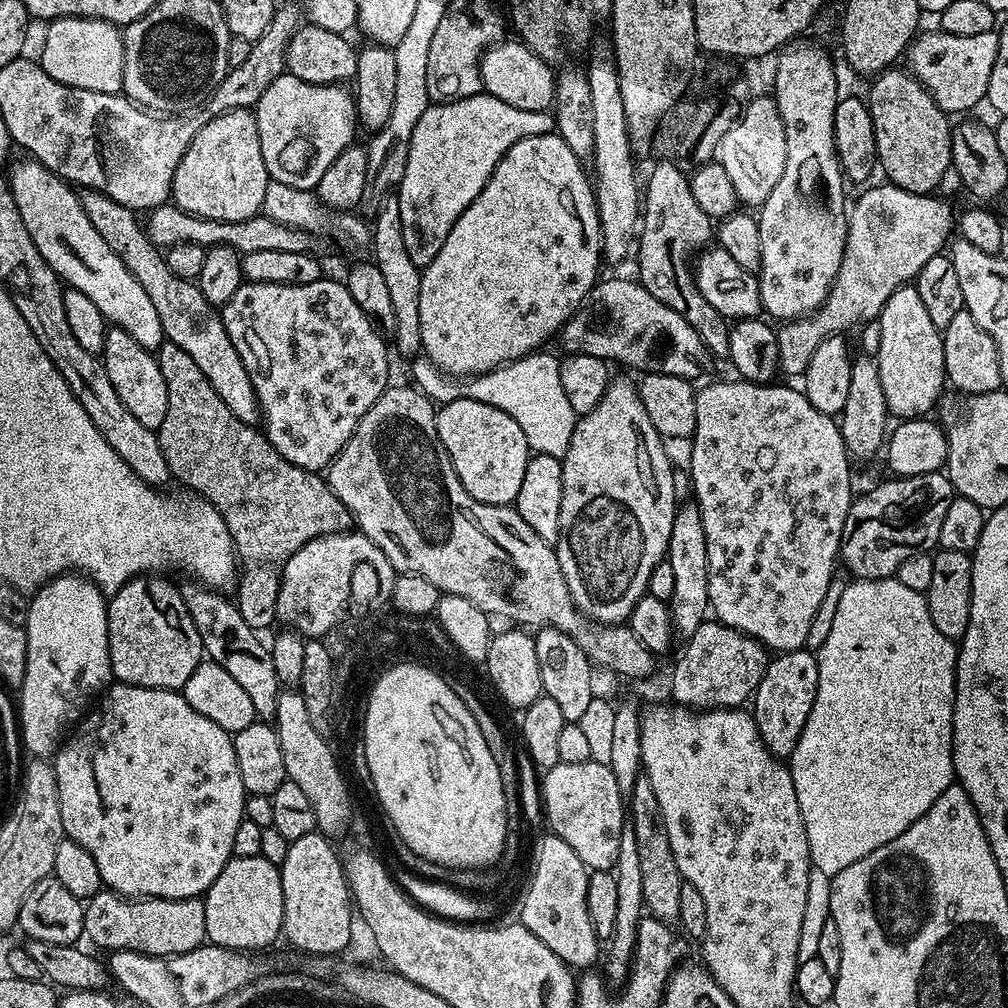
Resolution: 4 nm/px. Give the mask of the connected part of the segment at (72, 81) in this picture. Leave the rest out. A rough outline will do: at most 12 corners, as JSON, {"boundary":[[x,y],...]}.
{"boundary":[[53,20],[38,63],[71,88],[119,93],[124,38],[104,20]]}

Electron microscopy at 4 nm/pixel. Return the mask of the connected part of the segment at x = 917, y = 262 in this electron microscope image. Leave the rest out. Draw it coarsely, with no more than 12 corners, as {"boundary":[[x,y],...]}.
{"boundary":[[894,183],[847,213],[823,304],[779,325],[803,375],[828,336],[875,321],[945,251],[954,212]]}

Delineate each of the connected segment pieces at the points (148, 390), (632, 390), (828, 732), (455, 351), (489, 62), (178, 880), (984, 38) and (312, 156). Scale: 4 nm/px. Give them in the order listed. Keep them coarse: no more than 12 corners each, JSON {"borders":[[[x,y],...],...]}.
{"borders":[[[109,327],[102,353],[122,406],[159,430],[174,399],[153,349]],[[613,379],[562,457],[574,606],[623,625],[668,555],[665,441]],[[851,581],[790,757],[813,868],[954,782],[957,645]],[[555,131],[506,150],[423,269],[423,355],[543,349],[602,265]],[[516,38],[480,57],[487,95],[546,112],[556,98],[553,65]],[[113,683],[54,757],[65,837],[125,898],[203,897],[233,733]],[[923,32],[907,67],[945,114],[988,95],[996,32]],[[282,75],[255,106],[269,177],[315,189],[355,138],[339,84]]]}

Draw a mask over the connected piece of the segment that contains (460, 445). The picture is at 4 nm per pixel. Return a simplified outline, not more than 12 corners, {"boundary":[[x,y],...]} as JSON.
{"boundary":[[460,396],[436,425],[465,490],[515,505],[530,455],[510,414]]}

